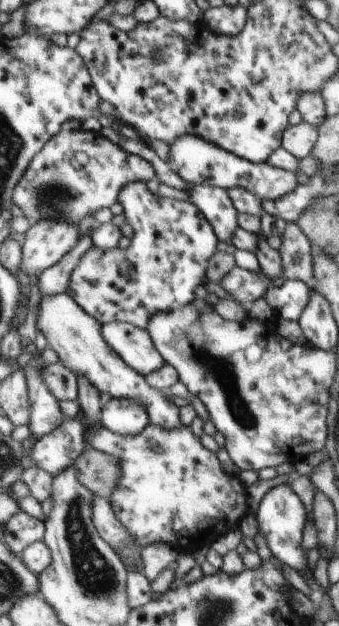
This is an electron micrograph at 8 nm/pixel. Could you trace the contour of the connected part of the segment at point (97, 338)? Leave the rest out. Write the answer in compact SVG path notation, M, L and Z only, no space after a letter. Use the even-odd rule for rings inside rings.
M69 292L56 293L43 297L36 311L37 329L48 339L48 346L53 348L72 371L90 379L102 393L110 393L116 399L134 399L146 405L151 417L151 423L164 429L182 427L182 410L170 399L166 389L152 387L145 375L138 373L105 337L105 328L101 320L90 315L84 307Z

